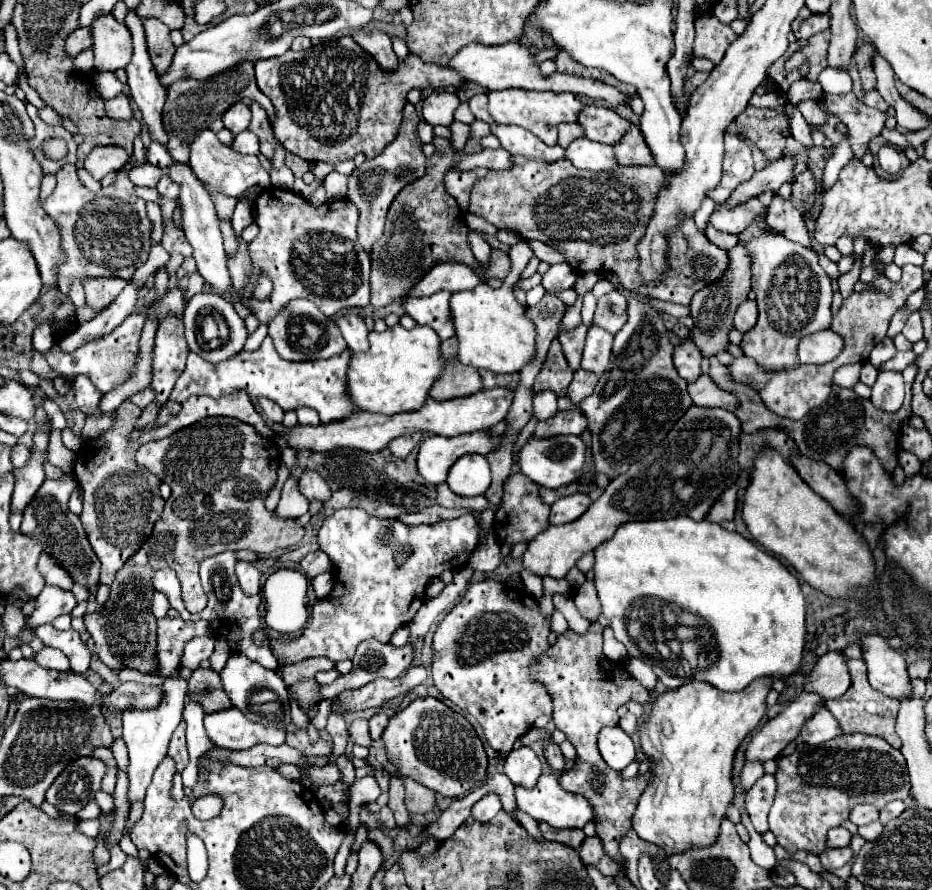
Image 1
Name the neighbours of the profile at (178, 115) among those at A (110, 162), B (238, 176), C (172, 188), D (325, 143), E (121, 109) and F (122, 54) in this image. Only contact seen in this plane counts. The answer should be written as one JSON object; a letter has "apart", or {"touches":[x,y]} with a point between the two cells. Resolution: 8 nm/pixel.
{"A":"apart","B":{"touches":[192,141]},"C":"apart","D":{"touches":[263,92]},"E":"apart","F":"apart"}

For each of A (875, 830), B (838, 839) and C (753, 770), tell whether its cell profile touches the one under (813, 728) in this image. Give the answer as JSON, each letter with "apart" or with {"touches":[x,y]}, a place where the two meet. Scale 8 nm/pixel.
{"A":"apart","B":"apart","C":"apart"}

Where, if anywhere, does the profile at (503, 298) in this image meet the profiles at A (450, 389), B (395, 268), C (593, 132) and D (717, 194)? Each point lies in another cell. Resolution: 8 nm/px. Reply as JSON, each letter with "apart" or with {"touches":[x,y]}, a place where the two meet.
{"A":{"touches":[459,360]},"B":{"touches":[510,265]},"C":"apart","D":"apart"}

